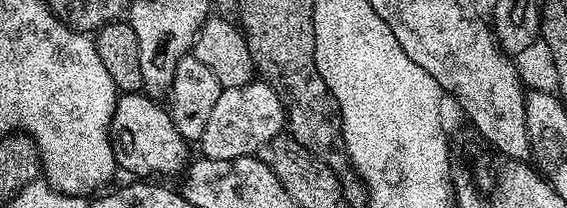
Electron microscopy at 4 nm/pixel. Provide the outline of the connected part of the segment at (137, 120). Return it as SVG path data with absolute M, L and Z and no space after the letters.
M140 92L121 95L116 102L112 119L112 149L116 163L129 172L132 178L164 178L160 176L179 177L190 163L188 156L189 141L178 134L172 121L172 113L163 103Z

